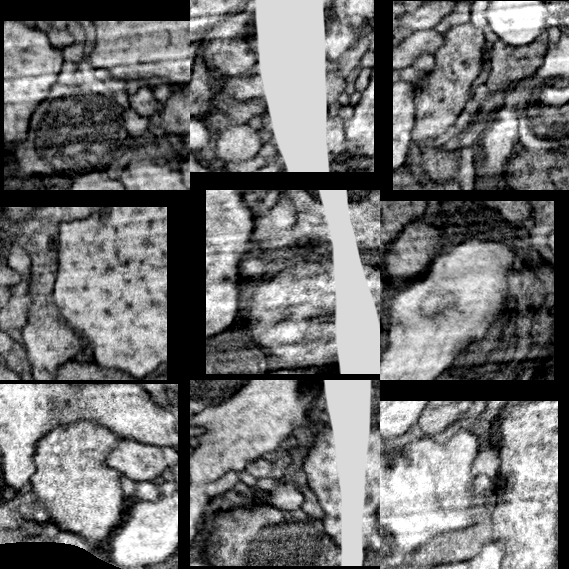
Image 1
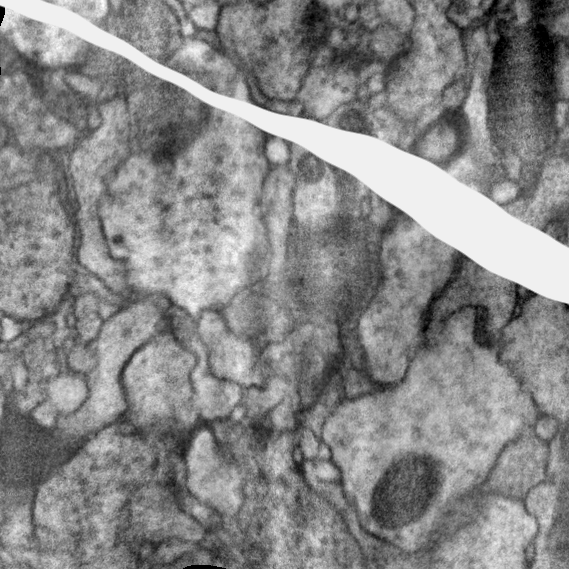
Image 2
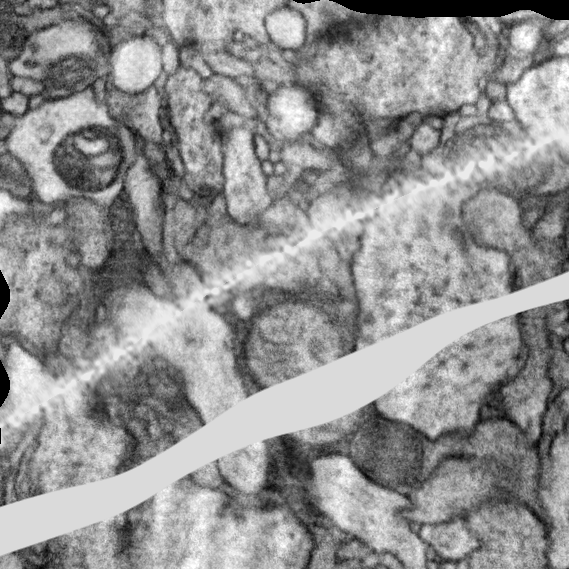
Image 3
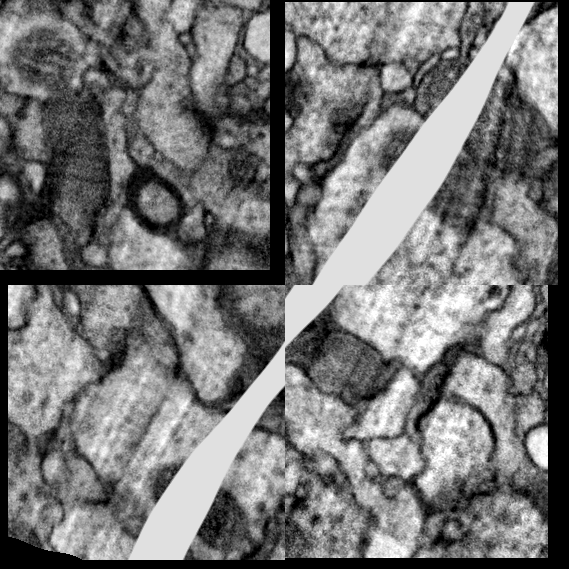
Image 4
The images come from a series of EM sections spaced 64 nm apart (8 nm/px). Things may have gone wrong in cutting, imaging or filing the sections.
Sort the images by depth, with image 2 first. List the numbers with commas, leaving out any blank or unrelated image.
2, 4, 3, 1

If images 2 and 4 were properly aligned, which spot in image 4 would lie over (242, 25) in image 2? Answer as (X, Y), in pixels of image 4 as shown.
(357, 87)

